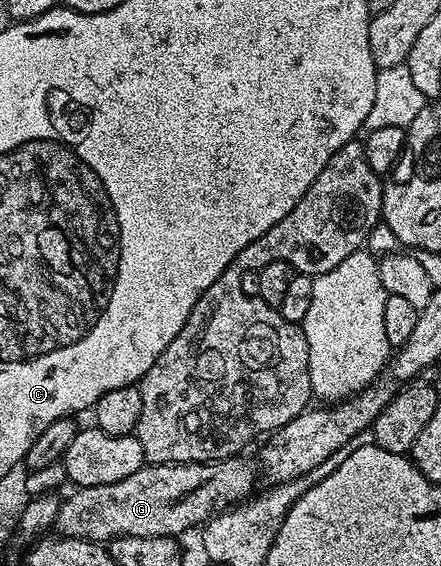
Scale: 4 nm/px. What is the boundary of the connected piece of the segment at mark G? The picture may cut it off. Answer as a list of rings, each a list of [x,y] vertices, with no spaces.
[[[245,457],[225,458],[223,462],[193,462],[192,464],[176,464],[175,466],[155,466],[147,464],[141,466],[132,476],[124,476],[124,480],[116,480],[116,484],[100,484],[99,486],[84,486],[75,489],[75,494],[65,495],[62,507],[58,513],[56,530],[63,538],[86,538],[89,542],[109,543],[115,538],[124,538],[126,536],[182,536],[185,530],[201,527],[210,521],[216,512],[225,511],[243,500],[249,499],[252,492],[250,489],[254,486],[254,470],[245,462]]]

